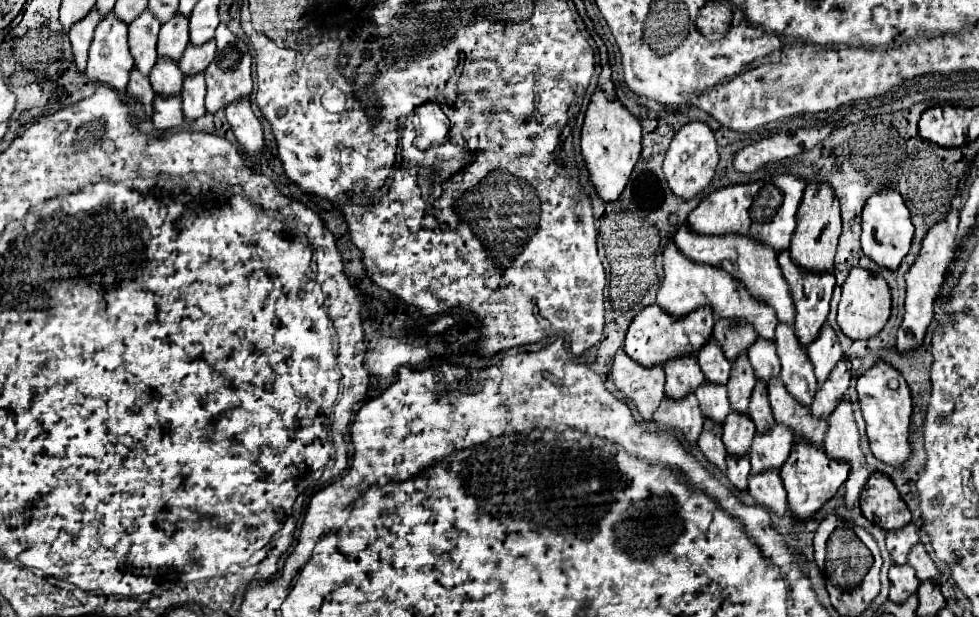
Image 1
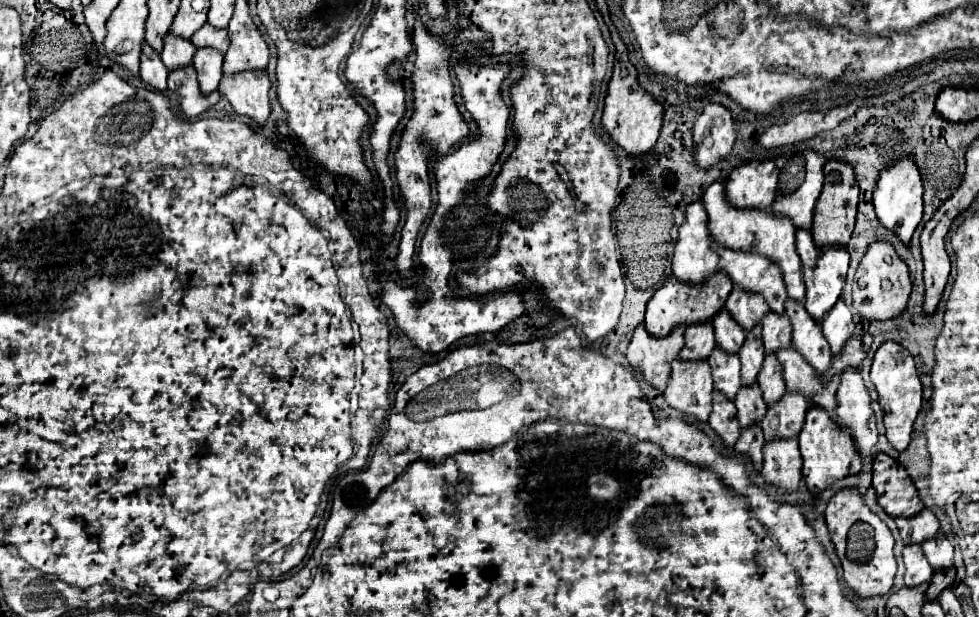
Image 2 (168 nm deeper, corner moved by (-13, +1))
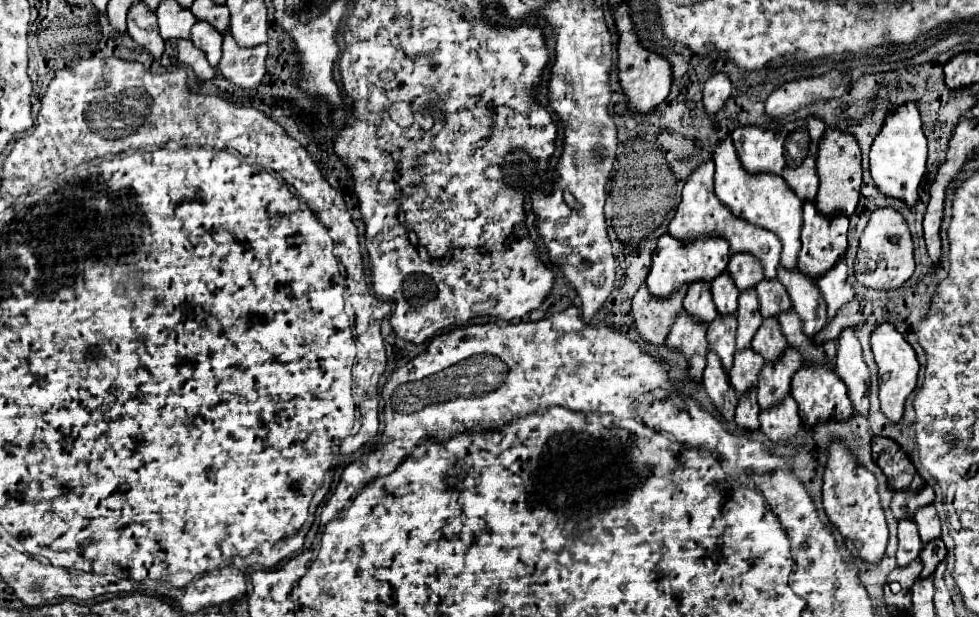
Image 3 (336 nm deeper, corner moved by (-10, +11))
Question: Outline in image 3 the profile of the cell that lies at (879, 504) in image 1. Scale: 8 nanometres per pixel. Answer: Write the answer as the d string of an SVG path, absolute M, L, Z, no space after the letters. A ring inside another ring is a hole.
M873 437L873 459L883 469L893 491L919 491L925 487L925 481L917 473L909 455L887 437Z

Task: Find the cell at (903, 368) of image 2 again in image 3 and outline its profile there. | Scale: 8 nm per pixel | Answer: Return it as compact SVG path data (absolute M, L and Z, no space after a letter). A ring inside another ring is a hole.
M881 323L879 327L873 329L873 333L871 333L871 349L873 349L873 355L875 355L875 363L879 365L881 411L887 415L887 419L899 421L903 417L905 399L915 389L915 383L917 383L919 363L917 363L915 351L891 323Z

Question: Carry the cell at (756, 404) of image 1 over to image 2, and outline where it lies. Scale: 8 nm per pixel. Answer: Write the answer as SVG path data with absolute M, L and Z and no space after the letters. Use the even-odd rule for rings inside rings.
M776 355L764 357L764 365L762 365L762 371L760 371L760 377L758 377L758 385L760 385L760 391L764 395L766 405L778 403L784 397L786 387L784 387L782 367L780 367Z

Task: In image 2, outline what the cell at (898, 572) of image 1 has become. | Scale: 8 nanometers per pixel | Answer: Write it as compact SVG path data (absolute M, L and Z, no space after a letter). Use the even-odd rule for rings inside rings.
M908 545L904 551L904 563L906 563L906 587L916 587L920 583L928 583L934 575L934 569L930 567L930 563L926 561L922 549L918 545Z

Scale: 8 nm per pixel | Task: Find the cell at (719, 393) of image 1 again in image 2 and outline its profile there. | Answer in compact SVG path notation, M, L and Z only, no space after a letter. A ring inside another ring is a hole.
M718 347L712 351L708 357L710 369L712 369L712 379L714 379L714 389L728 397L730 401L736 399L736 391L740 391L740 361L738 355L728 355L720 351Z

